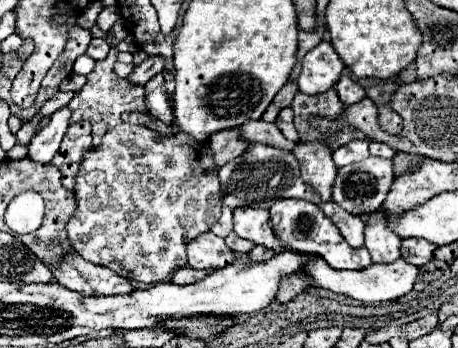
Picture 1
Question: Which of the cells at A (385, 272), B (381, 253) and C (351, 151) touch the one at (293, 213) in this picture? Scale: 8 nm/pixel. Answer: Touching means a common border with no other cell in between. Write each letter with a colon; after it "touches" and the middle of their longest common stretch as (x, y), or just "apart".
A: touches (340, 269)
B: touches (369, 253)
C: apart

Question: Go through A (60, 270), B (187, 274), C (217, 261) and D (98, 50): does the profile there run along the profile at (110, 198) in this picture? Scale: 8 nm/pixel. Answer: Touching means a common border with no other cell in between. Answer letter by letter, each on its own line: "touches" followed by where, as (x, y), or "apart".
A: touches (100, 265)
B: touches (175, 270)
C: touches (189, 242)
D: apart

